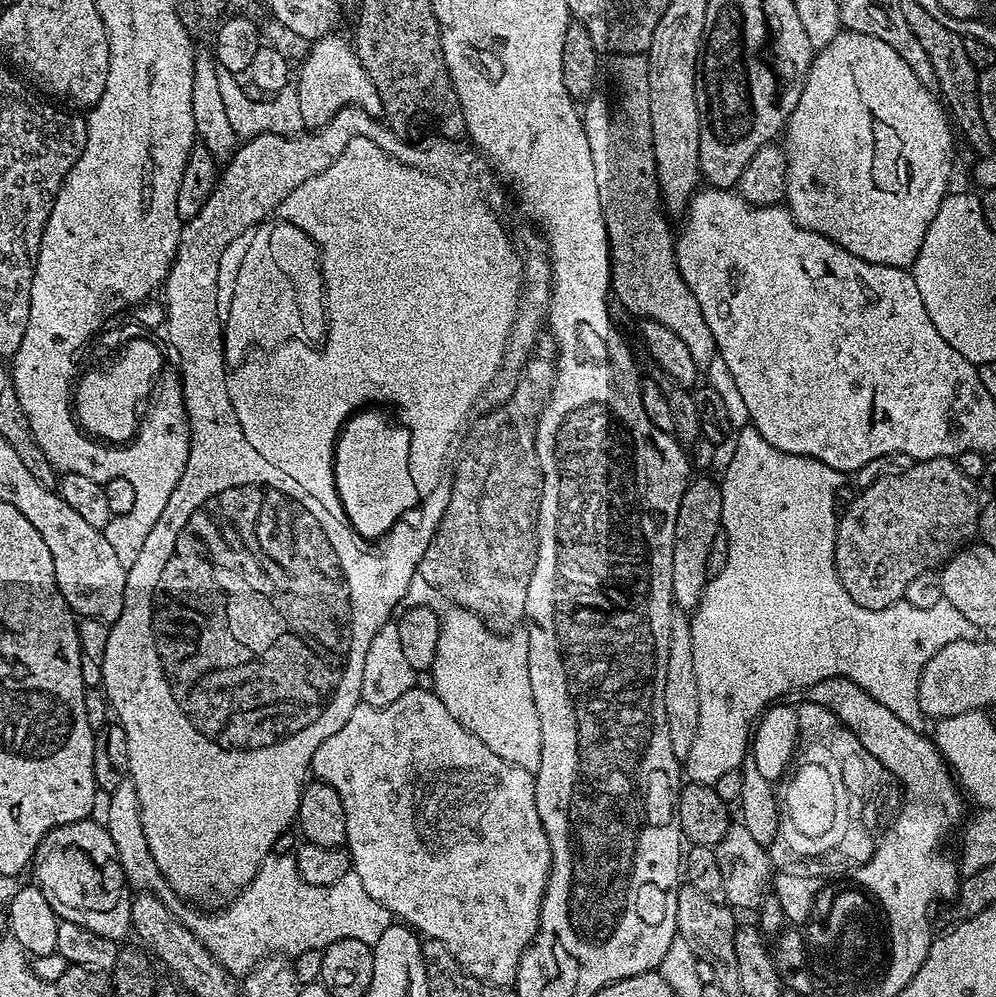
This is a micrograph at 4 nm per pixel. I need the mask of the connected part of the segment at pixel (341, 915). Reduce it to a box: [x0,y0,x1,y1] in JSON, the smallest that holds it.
[106,778,394,978]

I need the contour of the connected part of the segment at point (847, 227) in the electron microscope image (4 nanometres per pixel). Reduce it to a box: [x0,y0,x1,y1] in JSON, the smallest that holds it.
[786,30,952,269]

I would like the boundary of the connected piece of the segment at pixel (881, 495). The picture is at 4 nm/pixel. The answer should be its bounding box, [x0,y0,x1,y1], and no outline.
[836,458,980,610]

